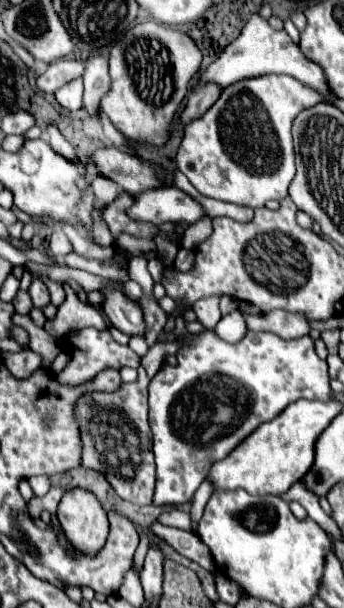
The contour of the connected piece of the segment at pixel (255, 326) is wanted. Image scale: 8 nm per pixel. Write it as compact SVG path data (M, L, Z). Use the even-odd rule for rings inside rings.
M272 310L262 316L244 316L250 330L272 332L284 340L300 338L310 332L310 320L304 314L294 314L286 310Z

